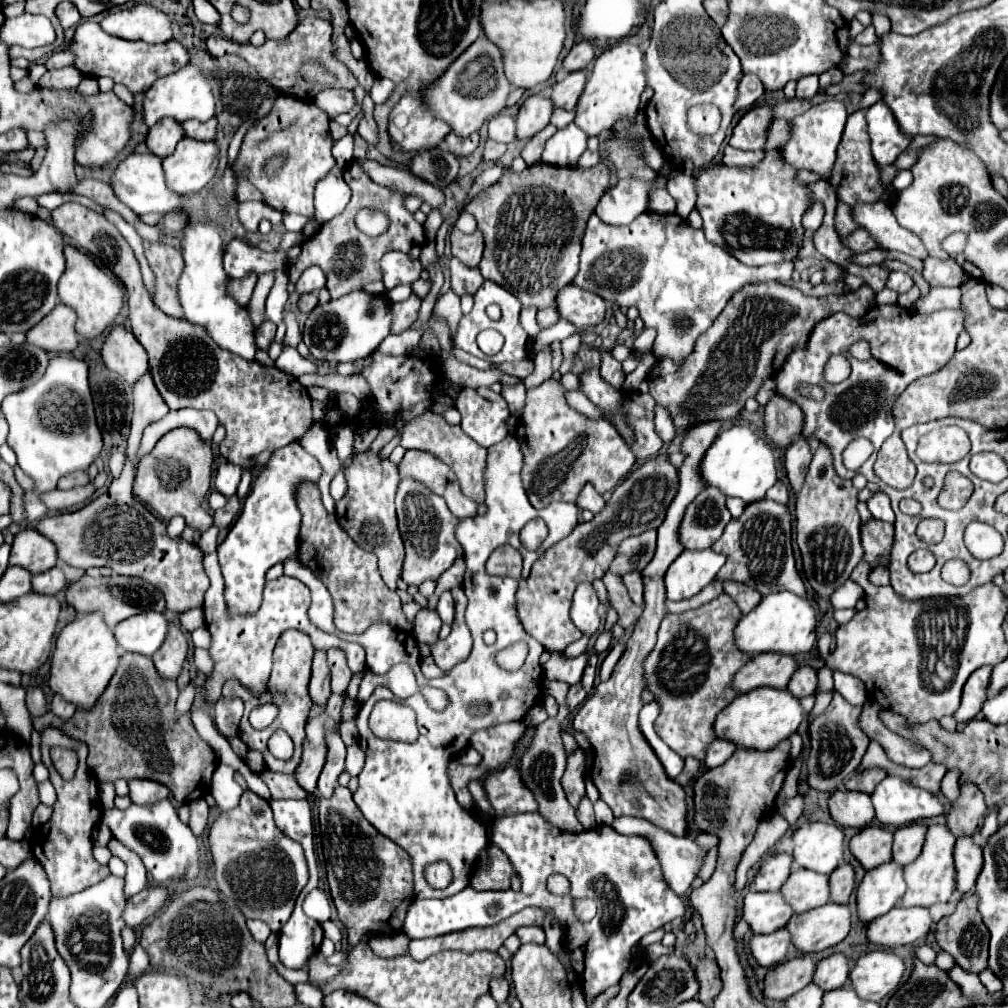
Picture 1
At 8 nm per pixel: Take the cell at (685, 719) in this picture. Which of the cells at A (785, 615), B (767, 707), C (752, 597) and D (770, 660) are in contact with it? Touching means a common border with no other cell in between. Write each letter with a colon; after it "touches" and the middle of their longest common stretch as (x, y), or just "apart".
A: touches (734, 640)
B: touches (717, 713)
C: touches (734, 601)
D: touches (734, 676)

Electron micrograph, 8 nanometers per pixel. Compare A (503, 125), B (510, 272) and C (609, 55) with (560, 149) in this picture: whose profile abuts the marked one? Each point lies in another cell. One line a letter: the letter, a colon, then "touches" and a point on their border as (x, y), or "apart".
A: apart
B: touches (558, 167)
C: touches (581, 129)

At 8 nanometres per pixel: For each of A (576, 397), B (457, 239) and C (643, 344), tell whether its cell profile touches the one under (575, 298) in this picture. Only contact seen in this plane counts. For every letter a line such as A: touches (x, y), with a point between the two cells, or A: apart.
A: apart
B: apart
C: apart

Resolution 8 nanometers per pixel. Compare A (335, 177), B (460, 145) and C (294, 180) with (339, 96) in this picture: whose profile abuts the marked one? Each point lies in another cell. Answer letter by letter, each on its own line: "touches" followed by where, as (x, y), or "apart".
A: apart
B: apart
C: touches (321, 109)

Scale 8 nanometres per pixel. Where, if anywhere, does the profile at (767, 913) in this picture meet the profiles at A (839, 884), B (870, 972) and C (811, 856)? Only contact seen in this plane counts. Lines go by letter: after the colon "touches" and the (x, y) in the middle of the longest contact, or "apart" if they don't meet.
A: apart
B: apart
C: apart

